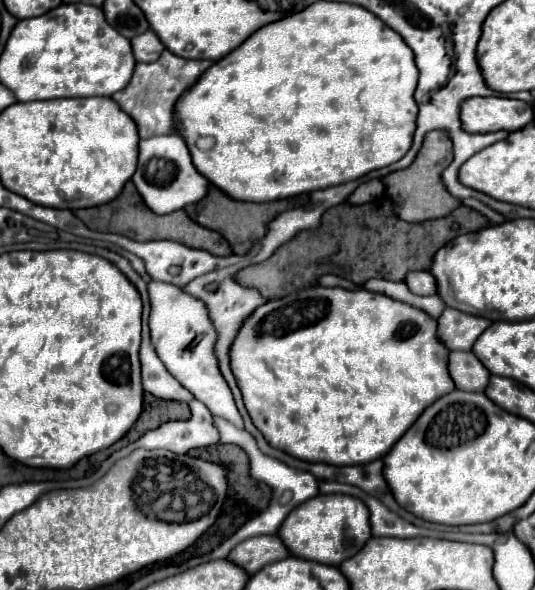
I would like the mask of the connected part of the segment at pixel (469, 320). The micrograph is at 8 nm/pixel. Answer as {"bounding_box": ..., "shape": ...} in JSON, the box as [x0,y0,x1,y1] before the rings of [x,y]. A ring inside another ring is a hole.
{"bounding_box":[438,307,490,351],"shape":[[[446,307],[438,317],[438,337],[450,351],[470,351],[490,323],[490,319]]]}

